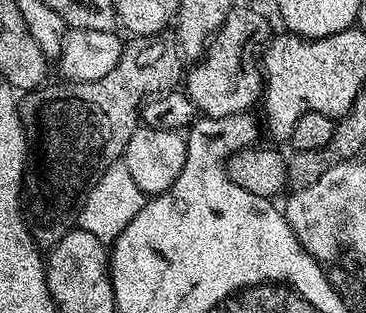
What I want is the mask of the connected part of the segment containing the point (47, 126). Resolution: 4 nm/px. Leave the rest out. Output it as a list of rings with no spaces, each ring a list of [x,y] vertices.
[[[136,36],[126,42],[117,67],[113,67],[109,75],[96,81],[58,83],[52,89],[40,87],[28,92],[24,96],[27,98],[19,101],[19,118],[33,154],[33,168],[25,185],[25,216],[27,226],[31,228],[31,234],[39,246],[56,245],[69,230],[76,228],[90,189],[105,175],[109,166],[116,164],[126,154],[129,139],[140,128],[140,109],[144,102],[156,94],[174,90],[184,77],[184,58],[178,44],[170,36]]]

